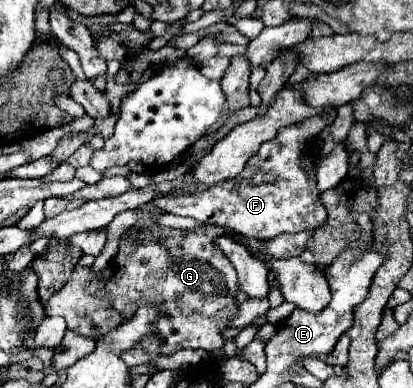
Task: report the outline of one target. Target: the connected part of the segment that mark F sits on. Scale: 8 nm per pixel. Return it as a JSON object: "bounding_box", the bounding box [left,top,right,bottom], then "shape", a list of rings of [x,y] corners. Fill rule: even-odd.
{"bounding_box":[154,107,336,241],"shape":[[[332,107],[322,115],[306,119],[304,123],[280,129],[278,135],[266,141],[260,147],[260,151],[246,163],[244,171],[238,175],[240,183],[236,179],[228,179],[224,183],[212,185],[206,193],[194,193],[194,197],[156,197],[154,203],[172,215],[192,217],[200,223],[222,225],[236,235],[258,241],[272,239],[280,233],[298,233],[314,229],[326,221],[326,209],[320,201],[320,189],[316,187],[314,171],[306,167],[304,157],[310,155],[312,135],[316,137],[318,143],[320,131],[328,127],[334,119],[336,119],[336,109]],[[256,171],[274,173],[276,181],[262,185],[246,185],[246,177],[252,177]]]}

